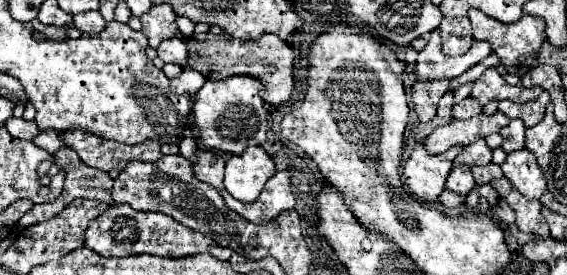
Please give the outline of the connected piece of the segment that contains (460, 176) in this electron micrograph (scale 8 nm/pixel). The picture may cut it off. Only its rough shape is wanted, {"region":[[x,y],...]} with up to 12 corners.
{"region":[[466,166],[452,168],[446,188],[466,196],[476,182]]}

